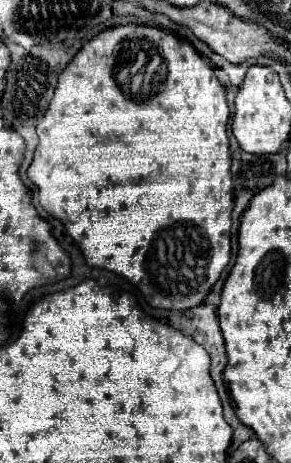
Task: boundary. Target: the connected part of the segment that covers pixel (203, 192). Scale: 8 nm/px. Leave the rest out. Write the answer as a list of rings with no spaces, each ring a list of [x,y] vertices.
[[[145,25],[111,27],[99,33],[97,37],[93,37],[89,43],[85,43],[83,49],[73,57],[73,61],[63,69],[55,95],[43,117],[43,123],[39,123],[37,127],[39,147],[35,151],[31,167],[27,169],[27,177],[39,191],[41,207],[51,217],[57,217],[63,223],[65,231],[79,245],[91,267],[107,269],[111,273],[125,277],[143,293],[145,301],[155,309],[187,311],[203,303],[205,295],[211,291],[211,287],[221,277],[223,269],[231,259],[229,229],[231,229],[231,211],[233,211],[233,187],[231,187],[233,181],[229,175],[231,153],[229,153],[227,121],[229,121],[229,107],[225,99],[225,89],[215,77],[209,61],[203,55],[199,55],[193,45],[157,27],[145,27]]]

